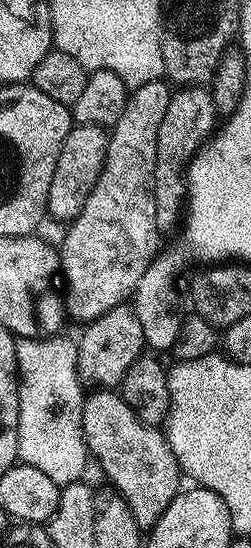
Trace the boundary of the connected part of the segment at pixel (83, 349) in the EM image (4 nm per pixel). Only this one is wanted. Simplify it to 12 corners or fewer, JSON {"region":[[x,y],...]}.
{"region":[[124,303],[86,322],[79,375],[119,387],[144,356],[141,323]]}

